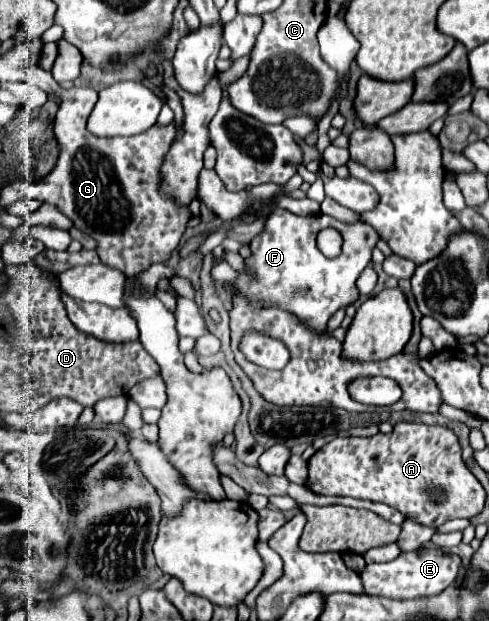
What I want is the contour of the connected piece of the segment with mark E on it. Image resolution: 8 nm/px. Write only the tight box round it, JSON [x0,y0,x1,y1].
[360,547,460,599]

